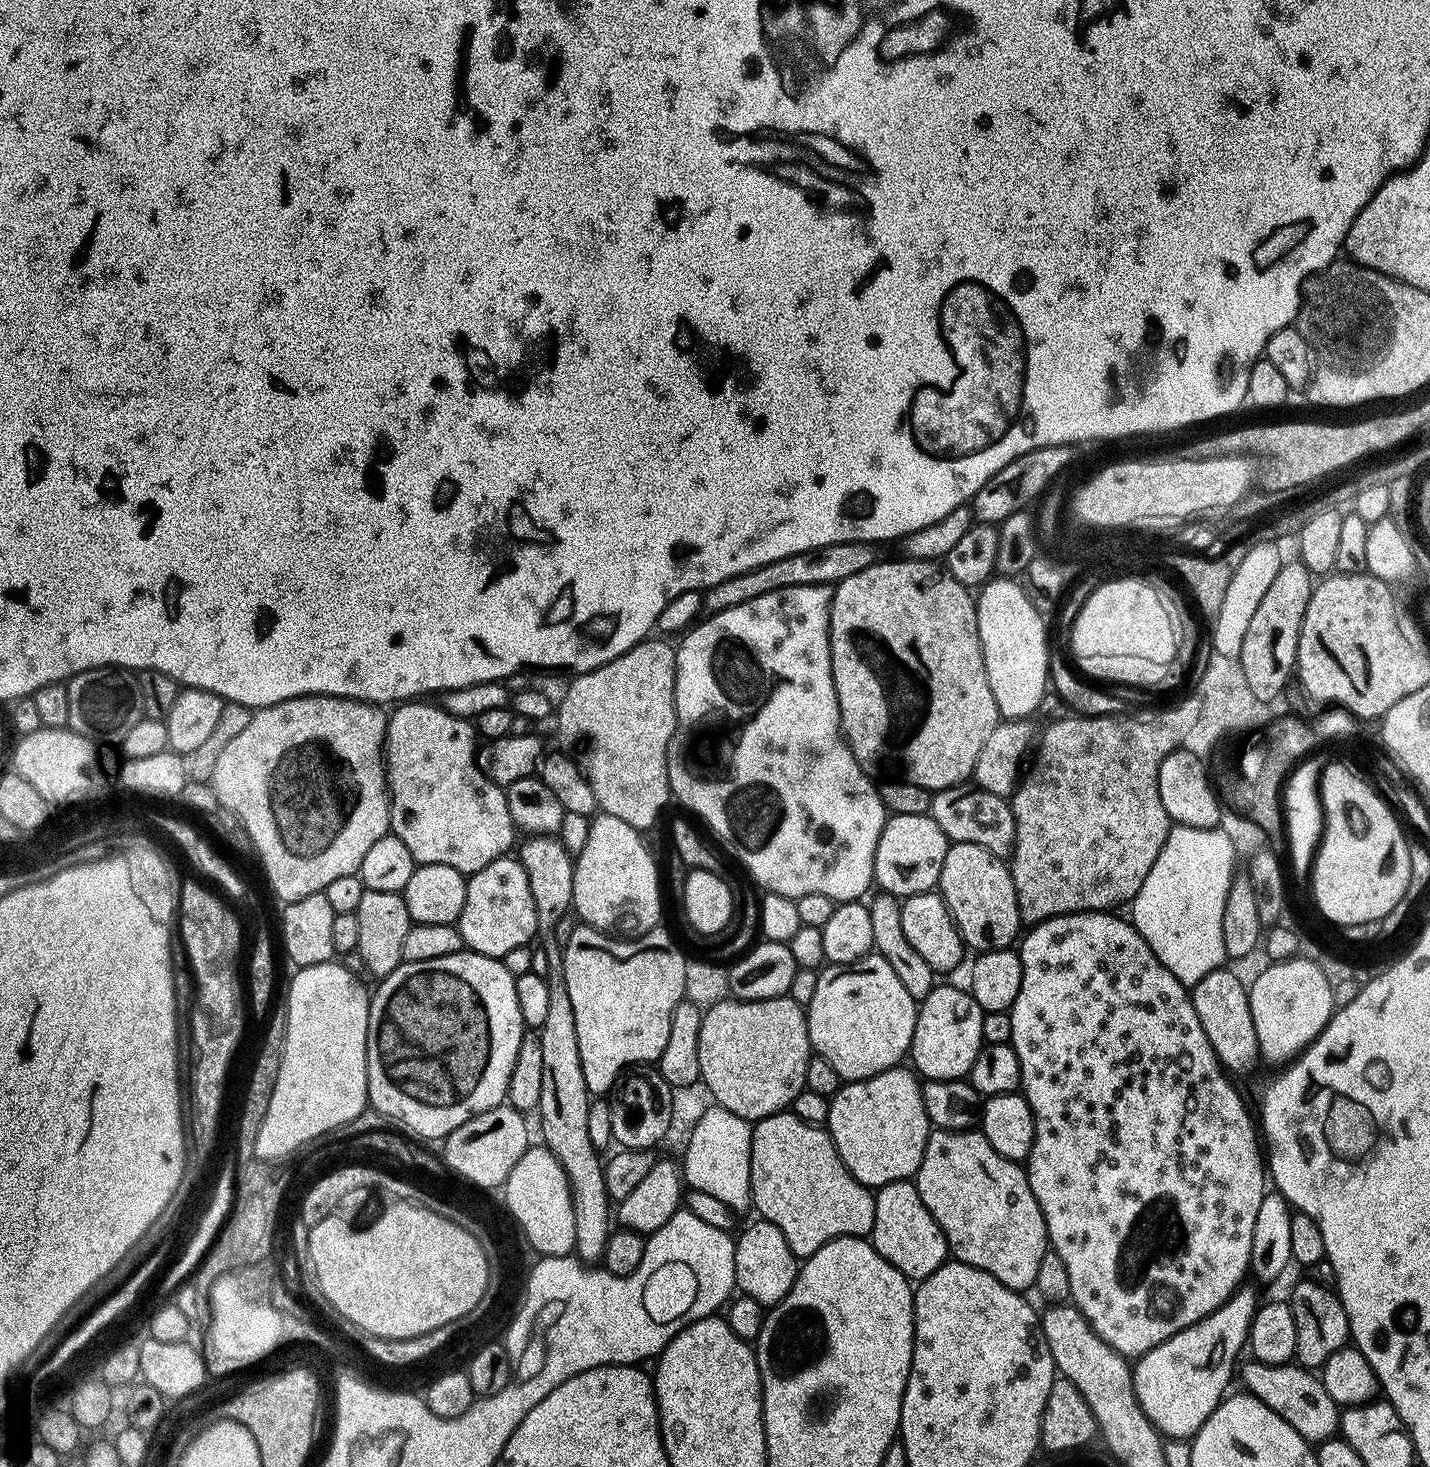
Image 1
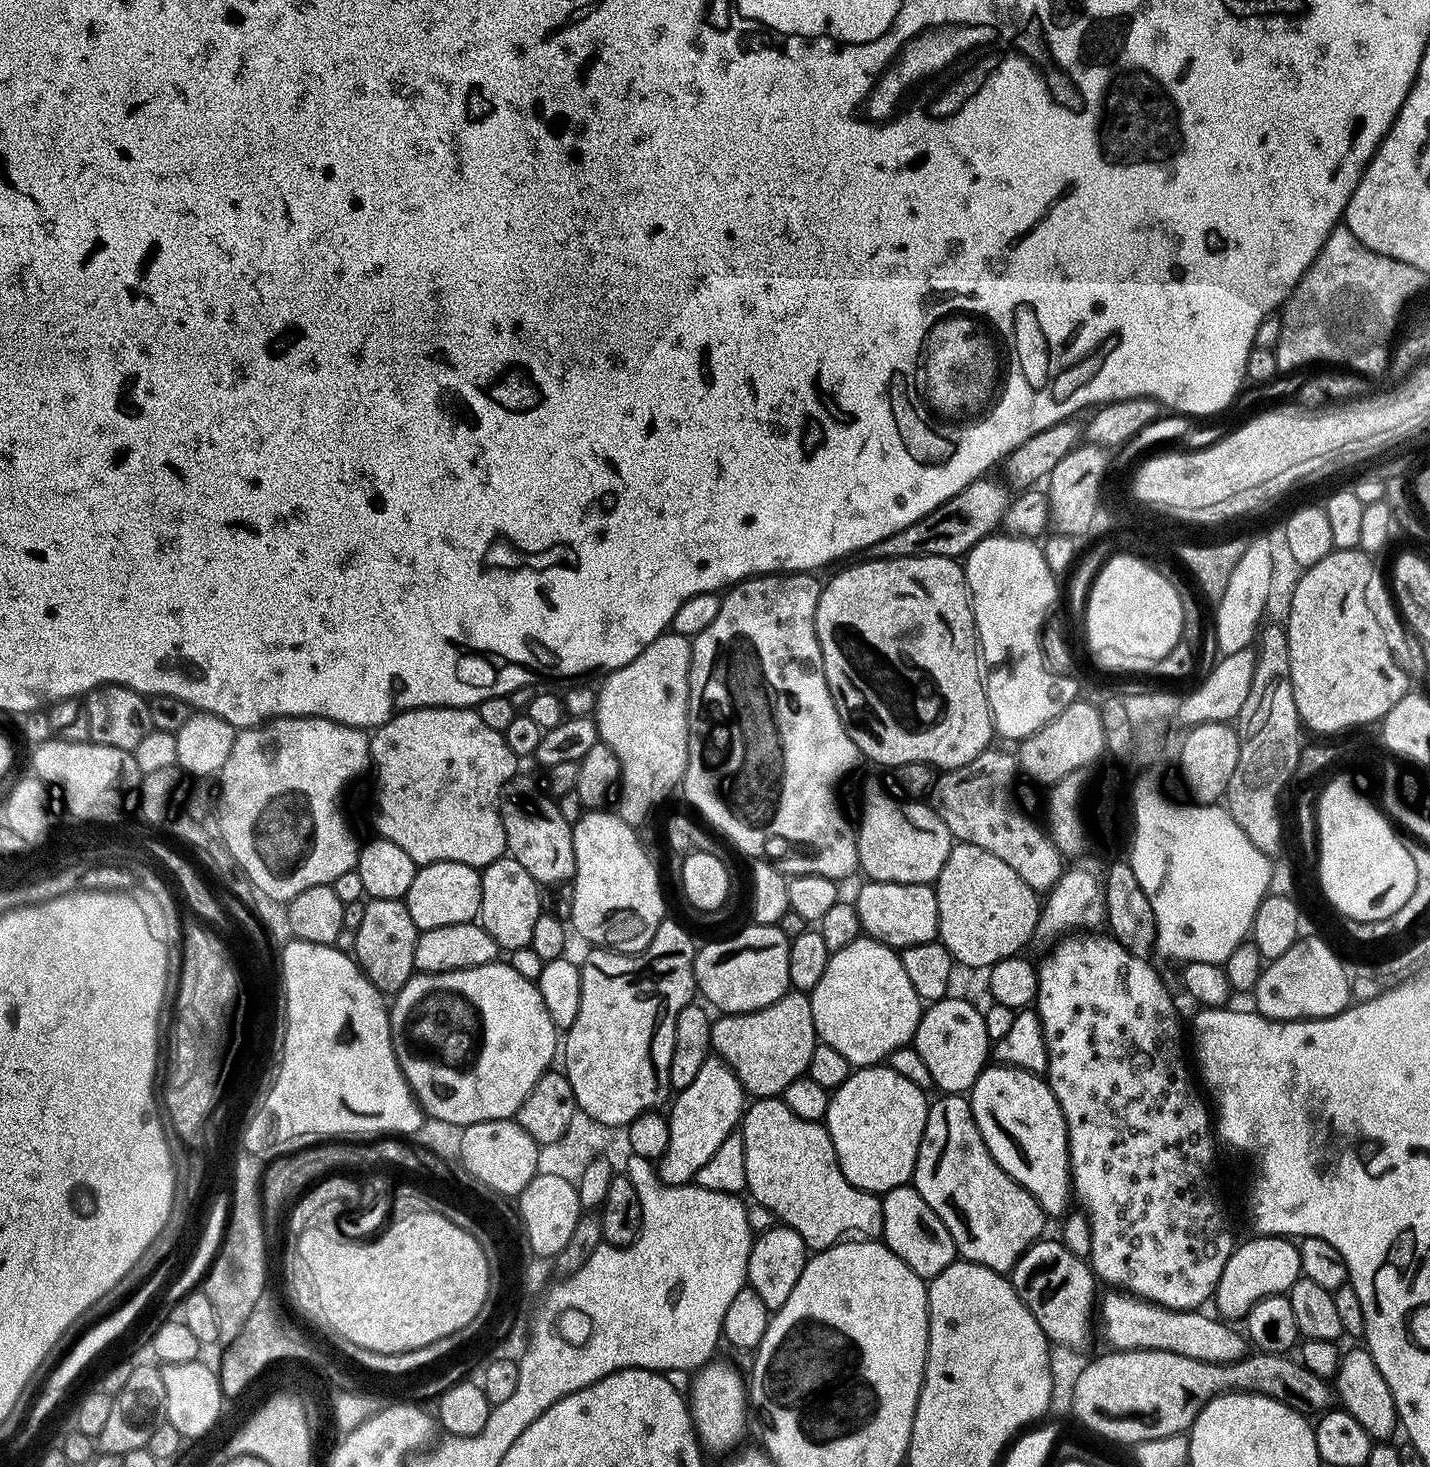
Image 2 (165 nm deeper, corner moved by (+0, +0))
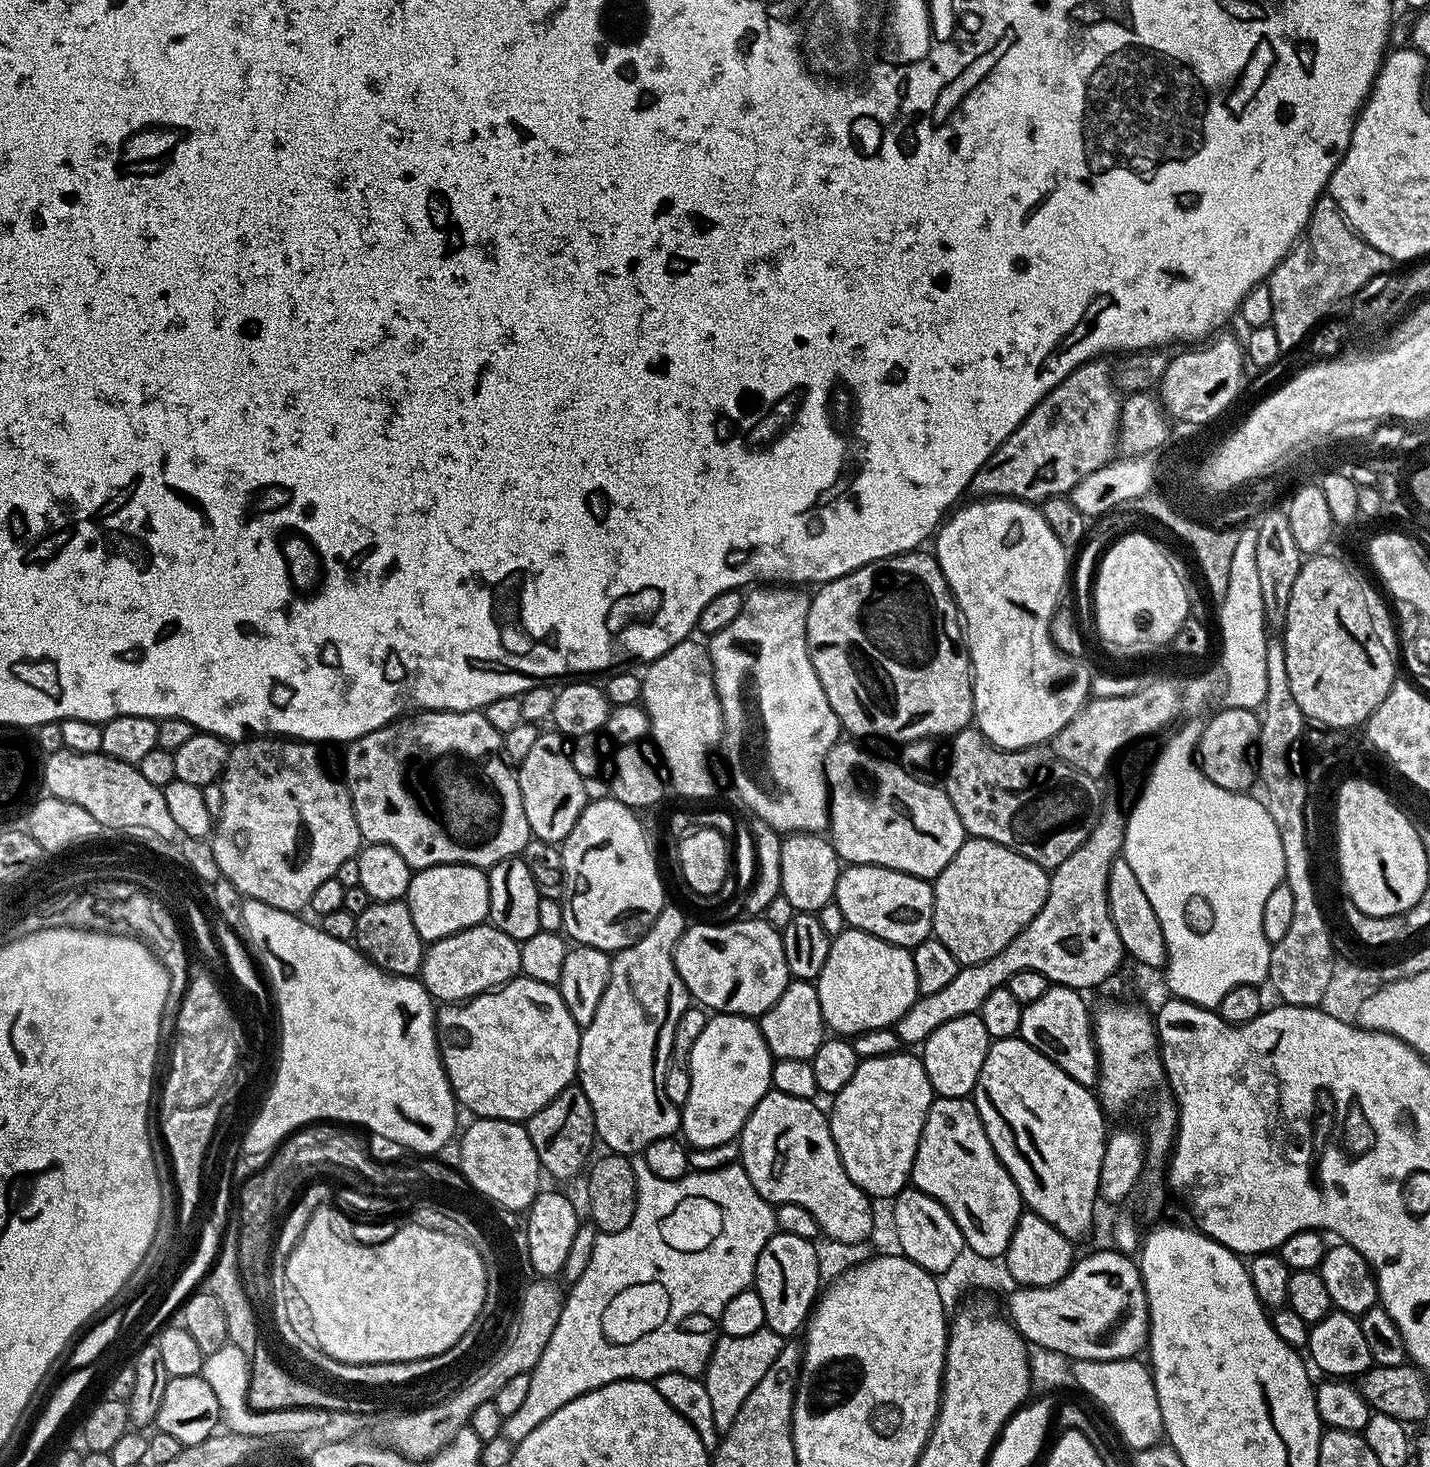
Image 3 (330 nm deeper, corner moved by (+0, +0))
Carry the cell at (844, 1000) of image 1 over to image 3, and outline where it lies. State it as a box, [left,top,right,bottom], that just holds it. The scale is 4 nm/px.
[814,928,920,1038]

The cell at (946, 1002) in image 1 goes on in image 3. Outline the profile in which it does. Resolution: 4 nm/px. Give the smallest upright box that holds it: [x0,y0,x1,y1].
[922,1014,989,1097]

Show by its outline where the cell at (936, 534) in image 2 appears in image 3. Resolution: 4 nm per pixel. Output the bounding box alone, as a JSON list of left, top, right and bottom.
[970,358,1122,502]

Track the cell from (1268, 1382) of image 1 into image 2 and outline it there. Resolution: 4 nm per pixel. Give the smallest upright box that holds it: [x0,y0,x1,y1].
[1098,1290,1250,1364]

